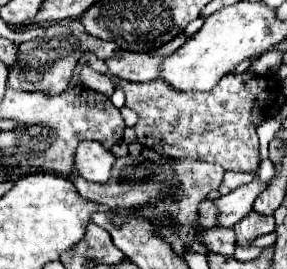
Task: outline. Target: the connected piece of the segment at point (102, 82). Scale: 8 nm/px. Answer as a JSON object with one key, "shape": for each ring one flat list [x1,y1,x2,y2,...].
{"shape":[[81,67,79,79,81,79,81,85,83,85,83,87,89,87,89,89,93,89,93,91,99,91,99,93,103,93,103,95,107,95,107,97,113,95,113,89,115,89,115,87,113,87,113,83,109,81,107,75,99,75,99,73,95,73,95,71,89,69,89,67]]}

